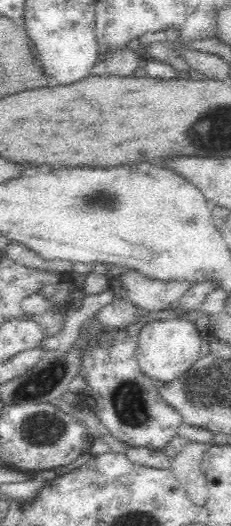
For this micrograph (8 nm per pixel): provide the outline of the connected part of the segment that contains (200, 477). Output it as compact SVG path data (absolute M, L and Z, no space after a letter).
M188 443L172 459L172 467L170 467L196 507L206 507L210 497L206 487L206 473L200 465L202 457L206 455L206 451L210 451L210 447L212 447L210 443Z

